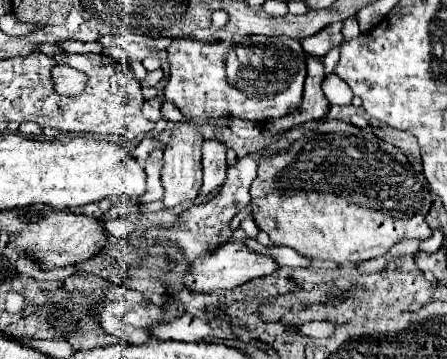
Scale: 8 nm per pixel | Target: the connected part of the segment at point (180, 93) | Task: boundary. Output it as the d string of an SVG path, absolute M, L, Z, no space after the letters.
M251 36L251 38L239 38L235 42L223 40L223 42L211 42L211 44L203 44L197 40L189 40L189 38L181 38L181 40L173 40L171 46L167 48L169 54L169 62L171 62L171 76L169 82L165 84L165 98L171 100L187 118L243 118L243 120L251 120L251 122L263 122L263 120L271 120L271 118L281 118L285 114L291 114L295 110L299 110L299 102L303 100L303 82L305 82L305 52L299 44L299 40L295 38L269 38L269 36Z

